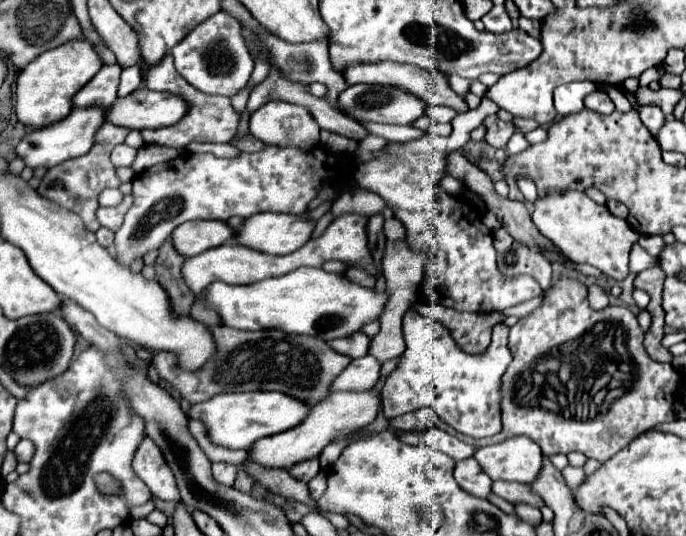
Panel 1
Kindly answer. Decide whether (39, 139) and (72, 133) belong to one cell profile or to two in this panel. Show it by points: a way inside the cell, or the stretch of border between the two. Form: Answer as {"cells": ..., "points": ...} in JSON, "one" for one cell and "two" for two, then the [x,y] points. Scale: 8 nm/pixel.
{"cells":"one","points":[[55,138]]}

